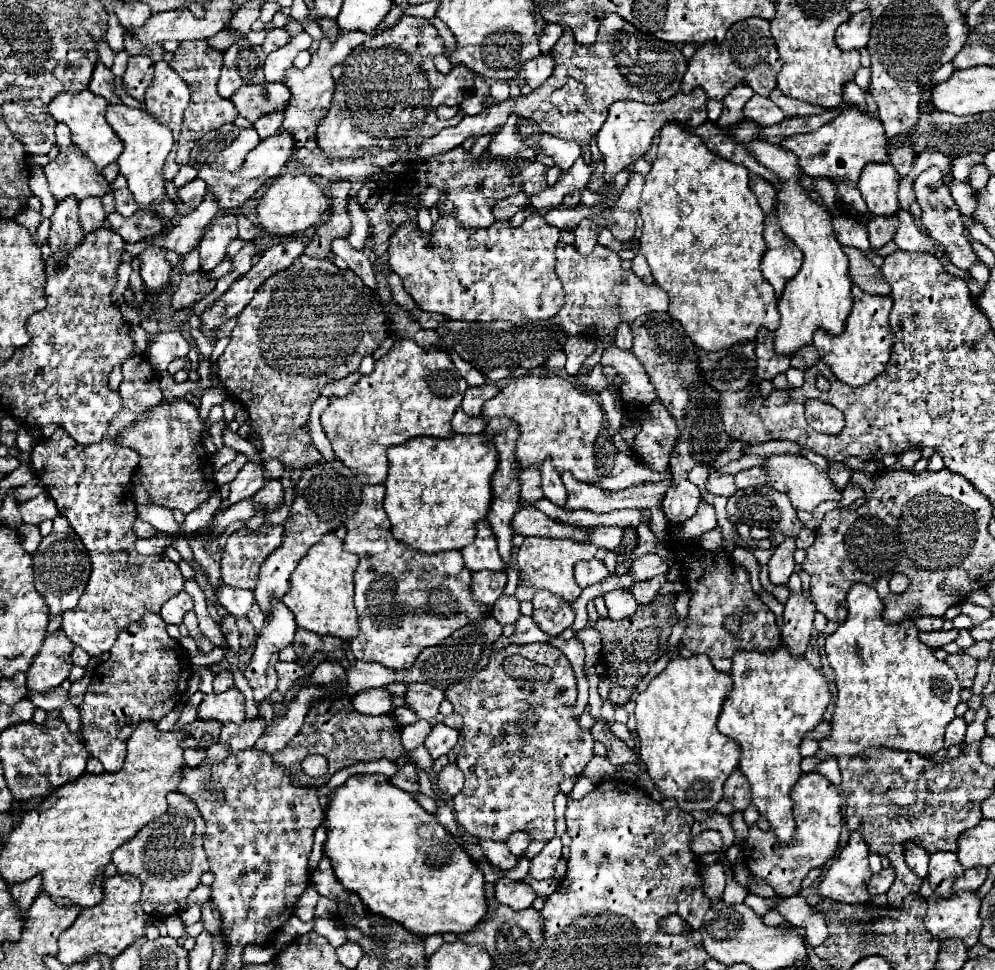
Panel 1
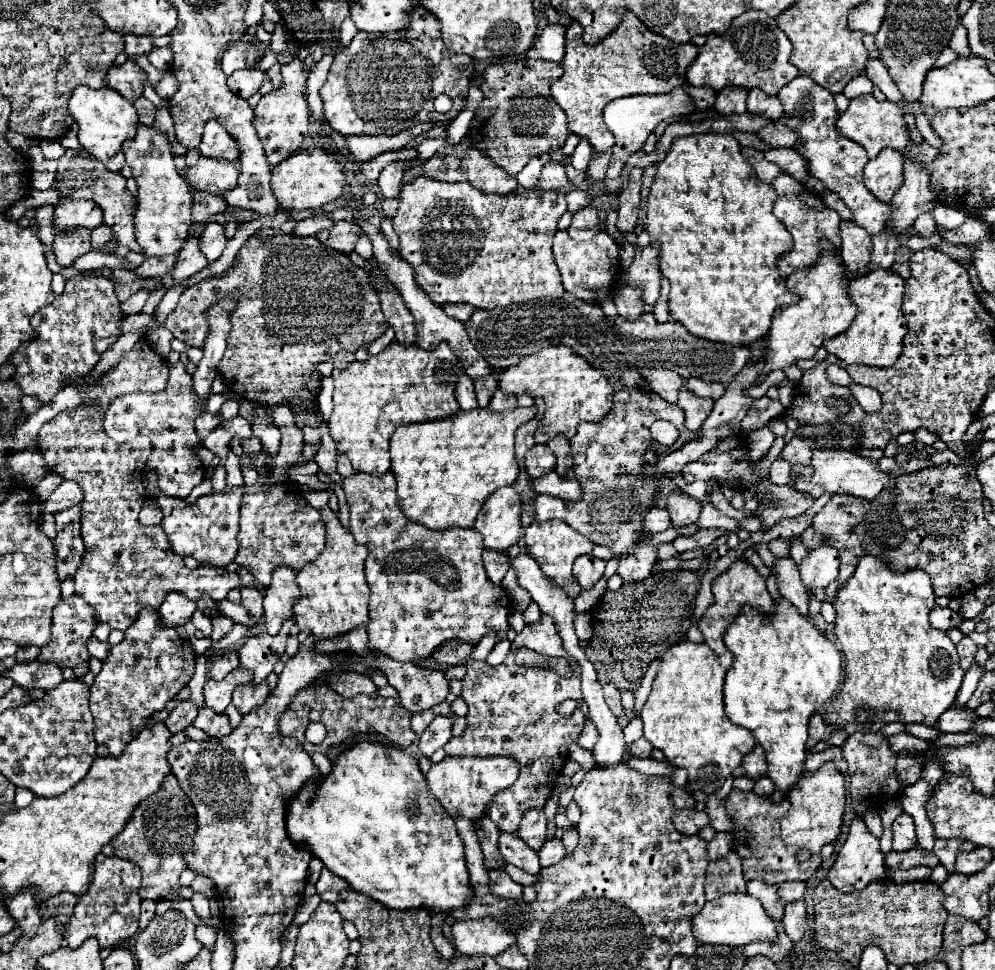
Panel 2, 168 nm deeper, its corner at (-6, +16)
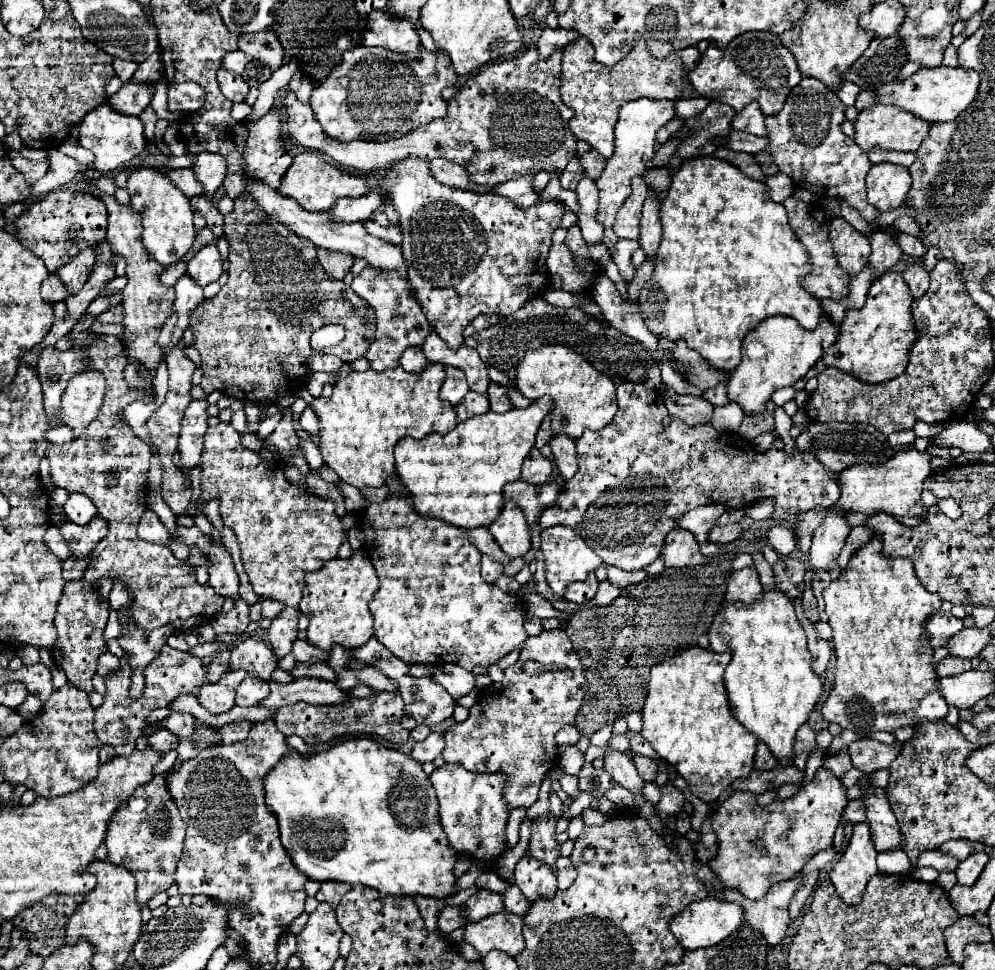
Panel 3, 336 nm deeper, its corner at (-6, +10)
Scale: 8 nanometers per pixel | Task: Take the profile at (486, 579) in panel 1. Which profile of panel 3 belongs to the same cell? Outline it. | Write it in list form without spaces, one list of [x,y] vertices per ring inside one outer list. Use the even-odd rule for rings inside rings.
[[[482,558],[482,578],[488,582],[488,584],[494,584],[498,578],[502,576],[502,564],[500,562],[494,562],[492,558]]]

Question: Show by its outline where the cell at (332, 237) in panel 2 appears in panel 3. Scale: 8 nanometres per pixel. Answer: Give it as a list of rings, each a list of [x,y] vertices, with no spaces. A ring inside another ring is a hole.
[[[318,248],[318,260],[320,260],[320,264],[324,266],[324,270],[332,278],[342,280],[350,272],[352,262],[354,262],[354,256],[352,254],[344,254],[344,252],[336,252],[336,250]]]

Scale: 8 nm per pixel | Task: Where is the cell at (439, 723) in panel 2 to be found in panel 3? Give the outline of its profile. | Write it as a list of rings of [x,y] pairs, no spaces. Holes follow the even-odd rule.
[[[432,732],[426,740],[416,742],[410,754],[386,748],[368,738],[342,742],[310,758],[304,758],[296,750],[290,752],[282,764],[276,764],[266,774],[264,788],[266,806],[278,818],[280,840],[294,866],[308,878],[362,884],[378,890],[382,896],[430,896],[442,900],[454,894],[456,850],[452,850],[444,834],[434,788],[420,766],[432,762],[442,750],[444,736]]]

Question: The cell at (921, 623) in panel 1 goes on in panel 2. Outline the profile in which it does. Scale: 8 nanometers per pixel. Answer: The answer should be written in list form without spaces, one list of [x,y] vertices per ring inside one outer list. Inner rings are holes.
[[[935,606],[930,612],[930,623],[938,630],[947,631],[956,624],[956,614],[949,607]]]

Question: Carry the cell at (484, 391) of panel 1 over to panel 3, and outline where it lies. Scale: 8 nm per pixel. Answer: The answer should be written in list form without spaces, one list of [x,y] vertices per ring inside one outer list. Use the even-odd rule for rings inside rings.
[[[468,392],[464,402],[456,406],[456,412],[458,412],[458,420],[468,420],[476,414],[484,414],[490,410],[490,402],[488,402],[488,396],[486,394],[480,394],[480,392]]]

